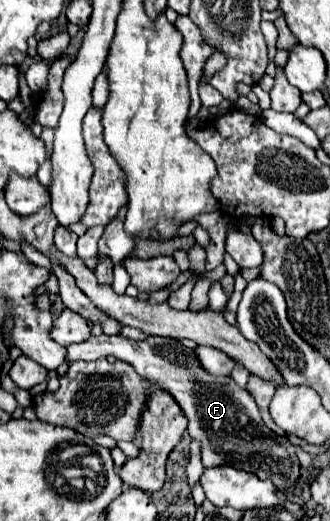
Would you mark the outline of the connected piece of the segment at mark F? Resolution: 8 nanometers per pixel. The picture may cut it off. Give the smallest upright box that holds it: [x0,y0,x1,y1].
[67,334,301,488]

